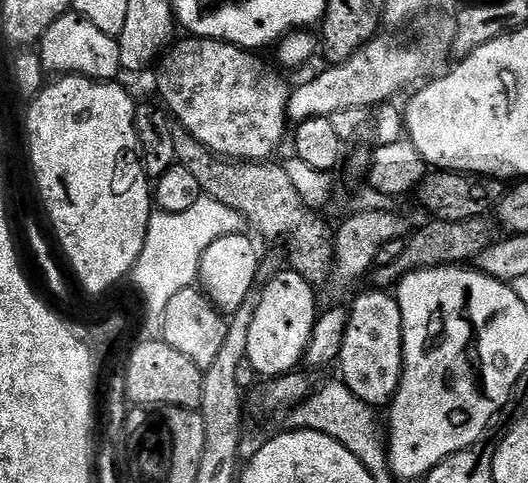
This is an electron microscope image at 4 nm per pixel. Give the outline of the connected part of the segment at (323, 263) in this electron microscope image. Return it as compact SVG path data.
M184 131L174 132L173 142L177 161L187 167L191 175L195 175L204 196L223 203L223 207L231 207L231 211L239 214L248 228L250 225L254 229L252 232L258 238L261 236L269 241L285 241L285 249L289 252L288 268L303 275L303 279L307 279L314 287L324 283L325 276L330 276L333 267L331 229L325 226L320 212L307 208L303 199L299 199L299 191L295 191L284 164L218 157Z

